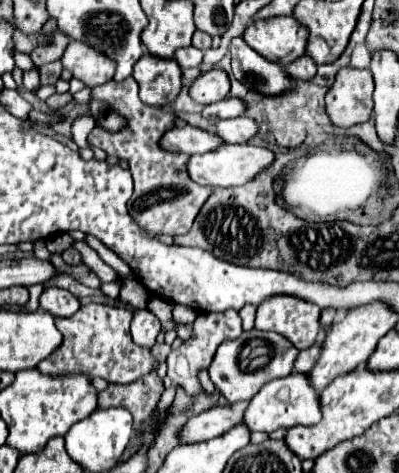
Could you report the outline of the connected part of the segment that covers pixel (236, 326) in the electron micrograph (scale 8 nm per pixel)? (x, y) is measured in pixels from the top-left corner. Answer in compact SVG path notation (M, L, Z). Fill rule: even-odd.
M225 310L225 312L213 312L213 314L201 314L197 316L197 320L193 322L193 338L185 344L181 344L179 348L171 350L171 354L167 356L167 376L173 380L175 386L183 386L187 394L199 394L203 388L197 380L197 372L201 368L209 368L217 346L223 340L235 340L243 334L241 330L241 318L237 314L237 310Z

